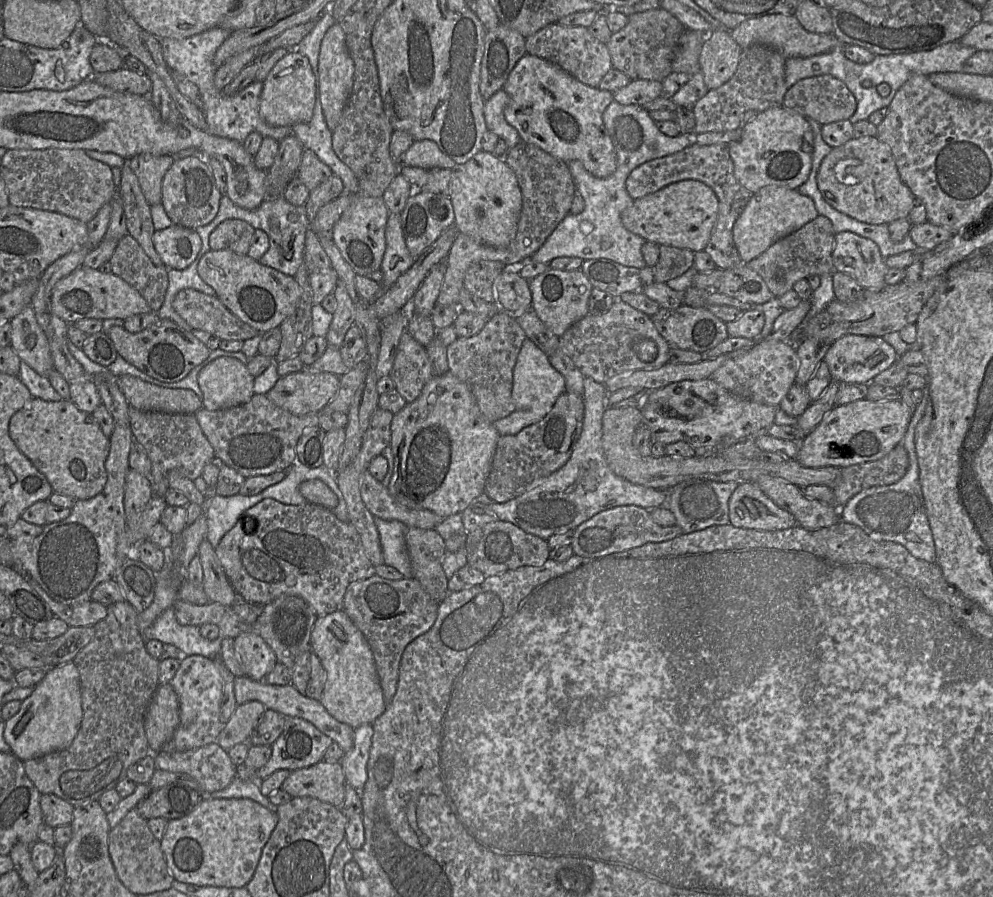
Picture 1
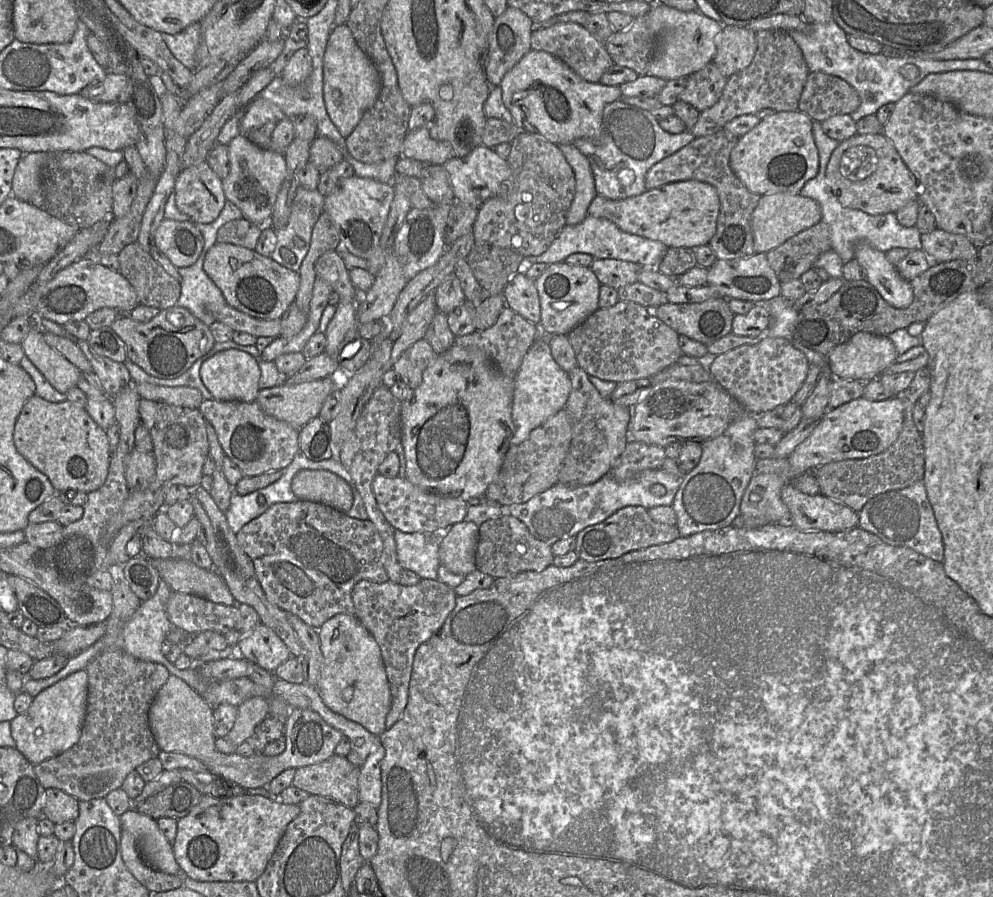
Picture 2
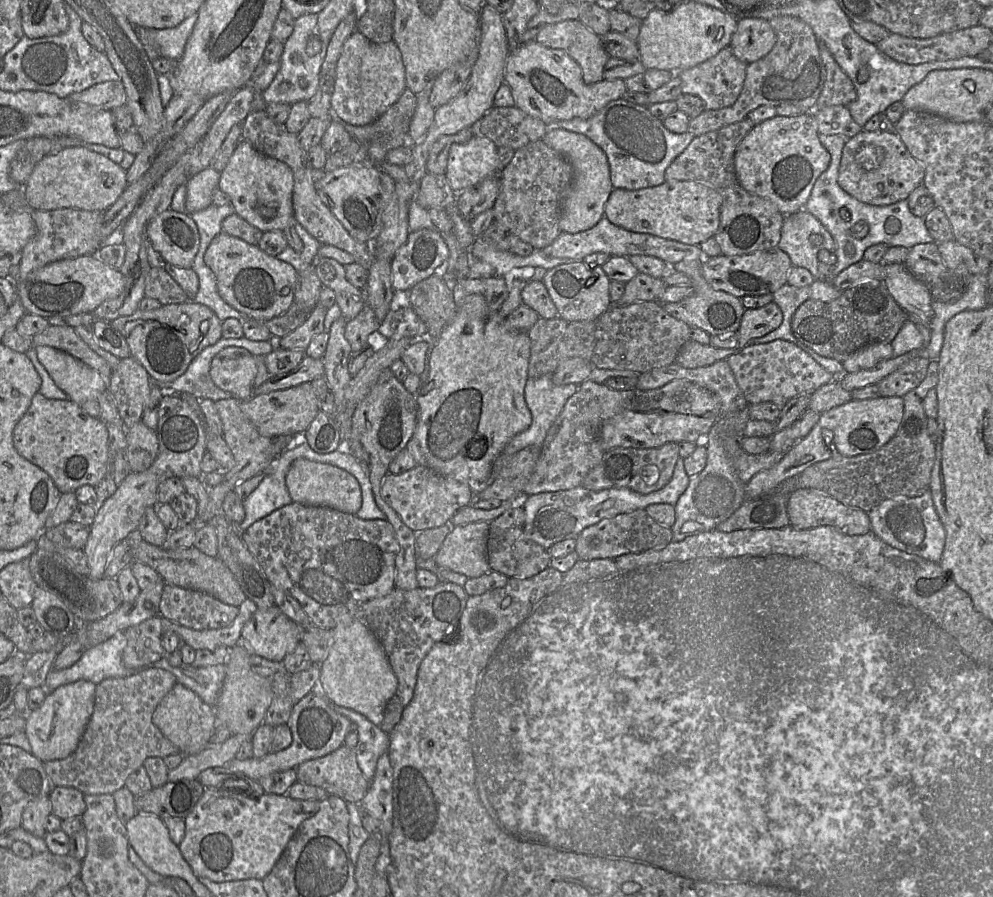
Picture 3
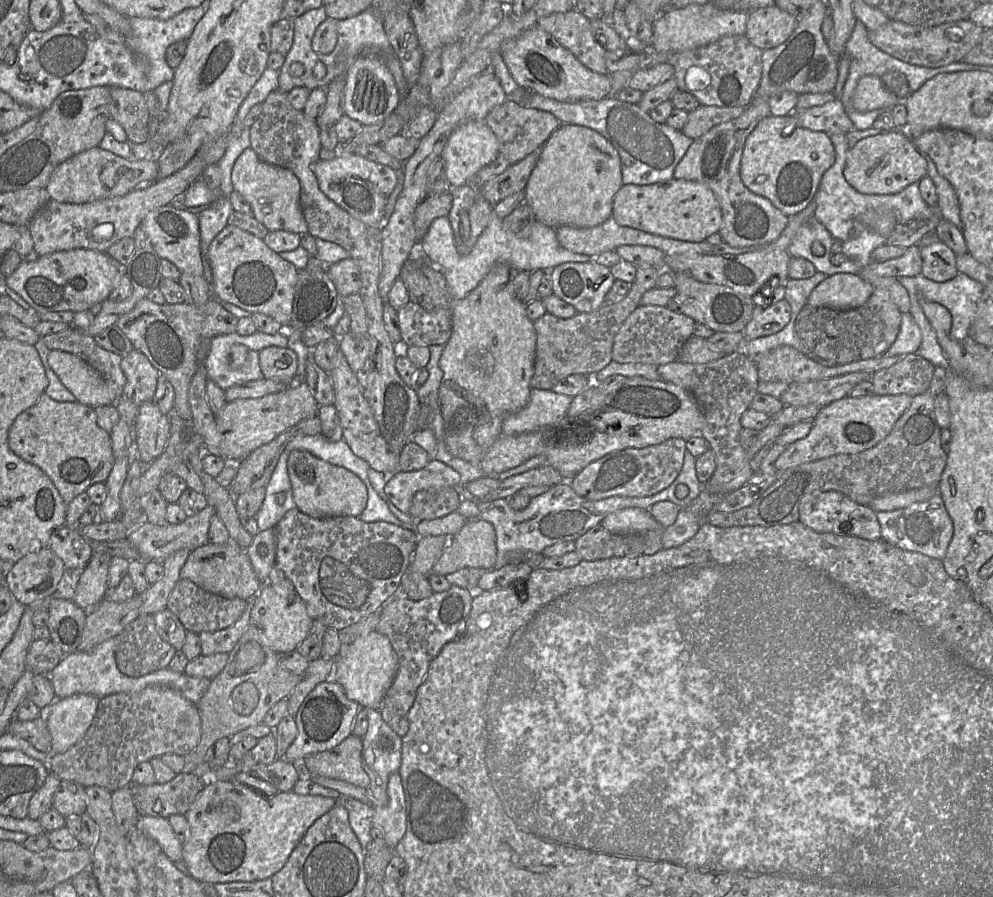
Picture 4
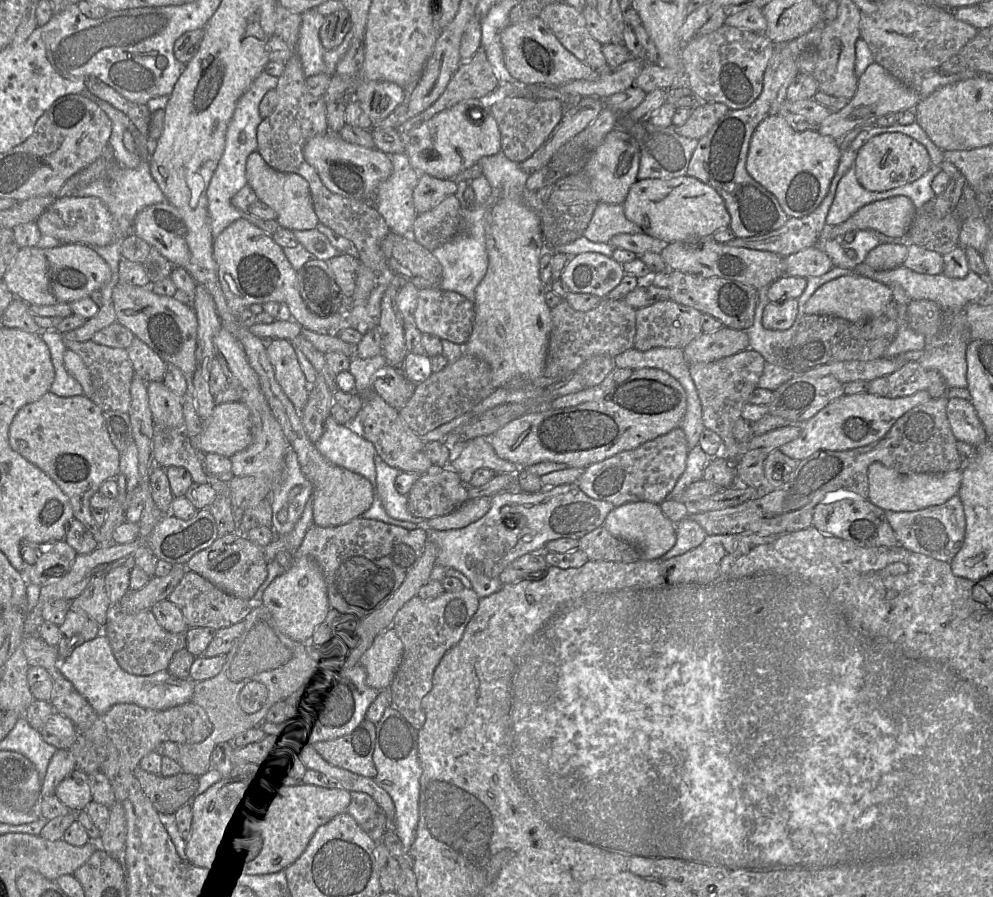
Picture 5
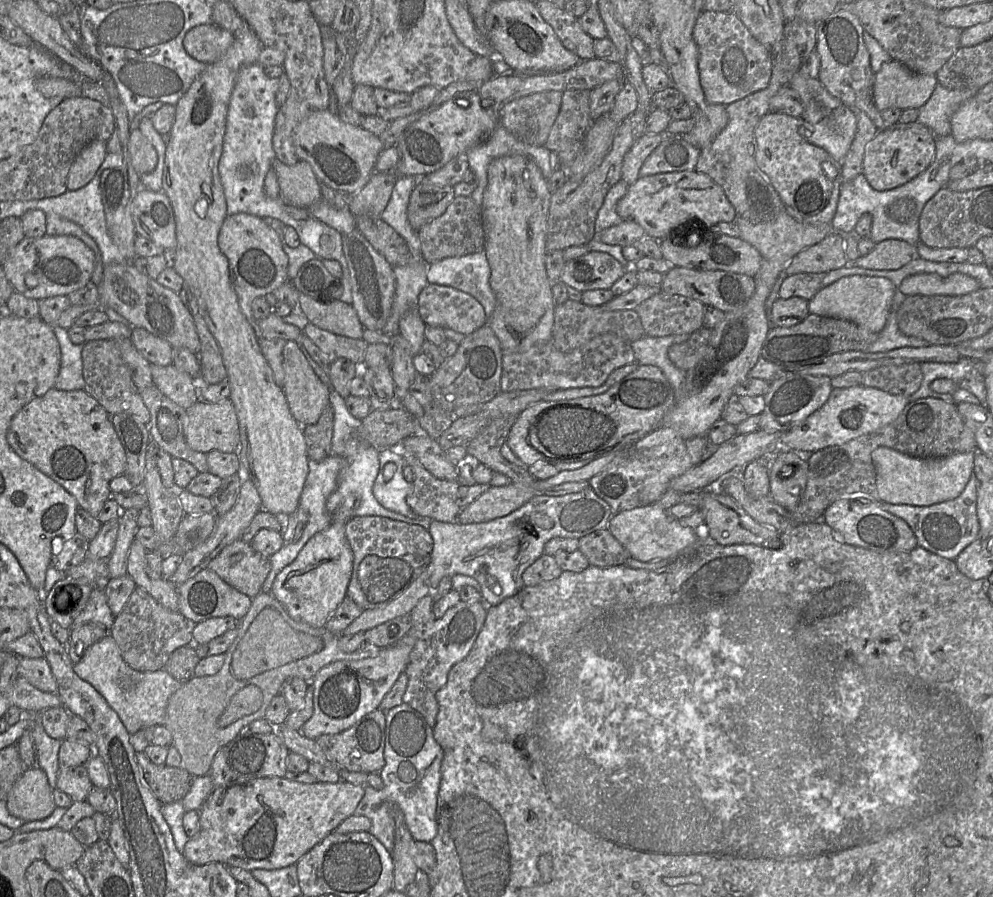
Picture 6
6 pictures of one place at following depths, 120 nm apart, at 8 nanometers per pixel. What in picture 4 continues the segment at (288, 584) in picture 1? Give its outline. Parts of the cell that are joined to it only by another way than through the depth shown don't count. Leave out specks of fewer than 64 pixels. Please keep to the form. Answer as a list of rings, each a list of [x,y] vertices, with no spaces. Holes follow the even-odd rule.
[[[298,508],[289,510],[274,527],[276,533],[275,566],[292,582],[304,601],[308,615],[338,631],[379,611],[399,589],[403,574],[409,569],[419,536],[415,530],[392,523],[364,522],[359,517],[313,518]]]

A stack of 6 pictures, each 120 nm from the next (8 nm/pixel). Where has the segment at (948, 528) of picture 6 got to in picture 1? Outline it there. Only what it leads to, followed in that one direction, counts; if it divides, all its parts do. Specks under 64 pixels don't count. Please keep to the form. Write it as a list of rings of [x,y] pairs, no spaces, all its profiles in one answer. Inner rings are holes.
[[[927,385],[923,397],[912,412],[904,437],[898,444],[905,448],[909,466],[906,474],[896,483],[887,486],[872,486],[854,495],[846,504],[839,506],[841,522],[859,526],[876,540],[886,540],[904,546],[914,557],[929,563],[936,562],[936,551],[929,521],[925,512],[924,497],[919,480],[919,467],[915,451],[915,429],[923,417],[929,400]]]

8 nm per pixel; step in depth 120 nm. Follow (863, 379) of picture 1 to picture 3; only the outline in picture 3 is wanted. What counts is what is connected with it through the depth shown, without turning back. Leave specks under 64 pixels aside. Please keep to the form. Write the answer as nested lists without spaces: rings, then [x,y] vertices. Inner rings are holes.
[[[874,342],[866,344],[841,362],[843,374],[872,368],[876,364],[893,357],[893,350],[890,343]]]

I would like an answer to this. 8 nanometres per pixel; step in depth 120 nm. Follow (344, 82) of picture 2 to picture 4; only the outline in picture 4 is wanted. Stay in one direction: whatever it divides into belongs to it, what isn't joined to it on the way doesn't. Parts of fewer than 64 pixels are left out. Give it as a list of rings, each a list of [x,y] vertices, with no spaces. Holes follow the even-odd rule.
[[[360,56],[354,60],[345,75],[343,113],[363,125],[382,122],[399,105],[401,96],[393,75],[379,56]]]

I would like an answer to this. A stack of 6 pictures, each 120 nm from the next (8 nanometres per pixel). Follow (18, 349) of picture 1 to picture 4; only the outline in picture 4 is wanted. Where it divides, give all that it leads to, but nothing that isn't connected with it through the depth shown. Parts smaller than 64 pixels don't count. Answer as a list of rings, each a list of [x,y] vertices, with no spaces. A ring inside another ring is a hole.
[[[50,350],[47,360],[77,401],[92,407],[112,405],[115,402],[115,395],[102,375],[79,356],[61,350]]]

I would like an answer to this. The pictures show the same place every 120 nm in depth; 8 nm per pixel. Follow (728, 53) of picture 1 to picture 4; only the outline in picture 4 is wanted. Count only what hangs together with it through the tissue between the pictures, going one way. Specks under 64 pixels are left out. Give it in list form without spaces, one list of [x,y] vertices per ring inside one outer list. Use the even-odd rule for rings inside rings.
[[[775,4],[748,13],[745,36],[765,51],[785,42],[797,25],[796,18]]]

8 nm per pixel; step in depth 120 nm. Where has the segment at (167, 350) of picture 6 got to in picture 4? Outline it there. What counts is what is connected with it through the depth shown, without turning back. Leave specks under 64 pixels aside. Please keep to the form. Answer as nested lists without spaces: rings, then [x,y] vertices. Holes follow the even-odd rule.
[[[133,348],[122,357],[120,365],[126,377],[122,396],[126,396],[139,407],[152,401],[160,373],[146,355]]]

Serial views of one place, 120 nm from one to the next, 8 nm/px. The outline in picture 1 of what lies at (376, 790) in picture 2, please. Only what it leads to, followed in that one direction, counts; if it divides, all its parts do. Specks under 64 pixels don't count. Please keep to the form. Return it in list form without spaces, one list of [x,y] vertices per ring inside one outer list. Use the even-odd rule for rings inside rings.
[[[364,724],[354,729],[353,747],[340,761],[347,783],[362,792],[367,781],[367,763],[372,744],[373,726]]]

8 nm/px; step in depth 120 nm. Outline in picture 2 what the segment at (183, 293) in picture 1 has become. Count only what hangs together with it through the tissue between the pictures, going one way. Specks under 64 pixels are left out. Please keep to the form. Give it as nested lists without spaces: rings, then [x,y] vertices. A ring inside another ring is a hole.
[[[208,304],[215,321],[228,325],[234,332],[245,332],[255,337],[277,338],[281,332],[281,318],[266,320],[250,316],[230,305]]]

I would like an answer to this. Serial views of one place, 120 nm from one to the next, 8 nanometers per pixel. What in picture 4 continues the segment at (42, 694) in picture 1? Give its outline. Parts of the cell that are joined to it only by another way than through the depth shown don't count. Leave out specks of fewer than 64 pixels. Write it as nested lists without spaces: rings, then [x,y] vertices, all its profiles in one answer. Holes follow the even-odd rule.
[[[74,694],[56,699],[43,709],[52,745],[50,754],[67,751],[90,727],[96,714],[99,698],[92,694]]]

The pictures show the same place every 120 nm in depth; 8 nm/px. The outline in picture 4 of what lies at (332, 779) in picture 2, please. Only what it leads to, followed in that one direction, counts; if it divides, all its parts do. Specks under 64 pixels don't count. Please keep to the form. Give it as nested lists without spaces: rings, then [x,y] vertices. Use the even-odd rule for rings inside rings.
[[[350,734],[331,750],[308,755],[298,766],[303,765],[310,774],[369,788],[370,778],[363,768],[362,749],[362,737]]]

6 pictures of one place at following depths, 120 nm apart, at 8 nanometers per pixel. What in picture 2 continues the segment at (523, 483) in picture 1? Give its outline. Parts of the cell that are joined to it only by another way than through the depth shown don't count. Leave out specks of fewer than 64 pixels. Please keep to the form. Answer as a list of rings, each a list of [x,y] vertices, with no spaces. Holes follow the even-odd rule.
[[[561,409],[529,437],[507,450],[497,476],[489,484],[486,497],[497,505],[524,503],[558,483],[558,473],[568,453],[572,437],[571,420],[566,409]]]

